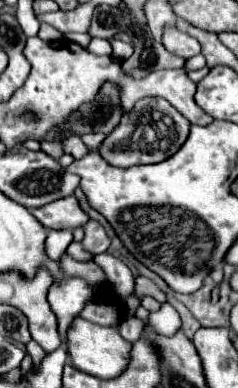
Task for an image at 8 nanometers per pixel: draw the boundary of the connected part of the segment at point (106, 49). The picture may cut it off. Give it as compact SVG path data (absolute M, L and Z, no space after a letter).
M92 38L90 44L88 44L88 50L94 52L94 54L110 56L112 54L112 44L110 44L110 40L104 40L104 38Z

